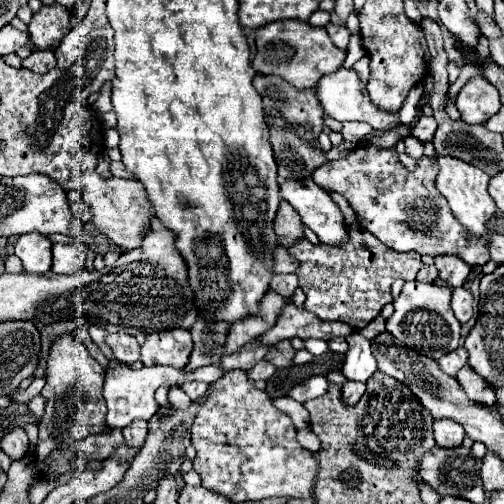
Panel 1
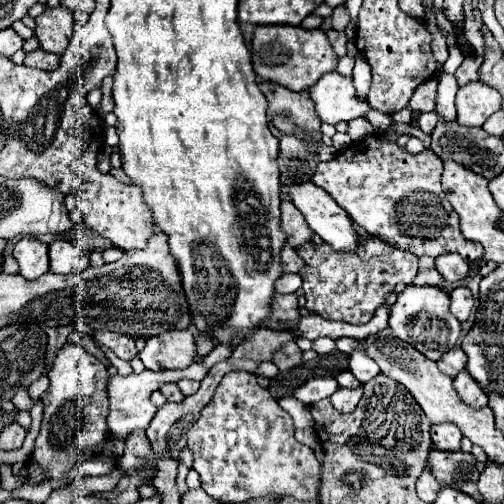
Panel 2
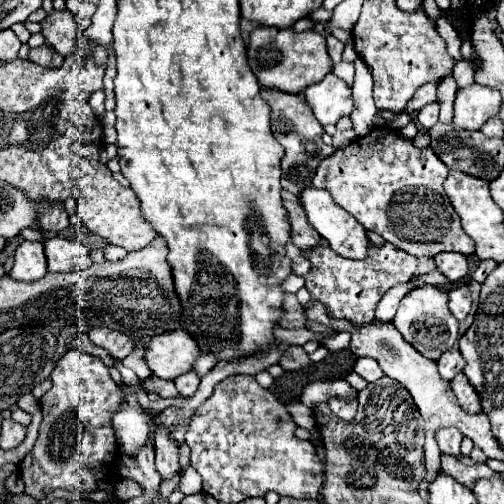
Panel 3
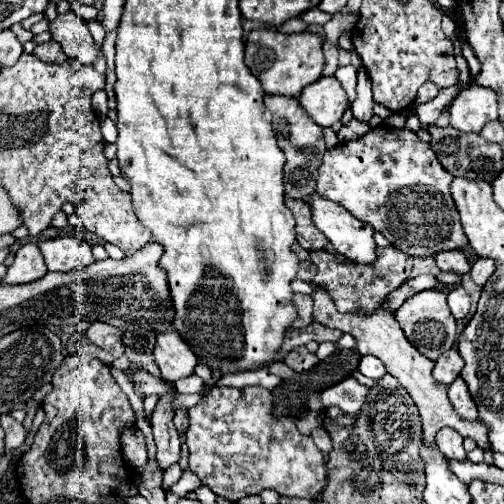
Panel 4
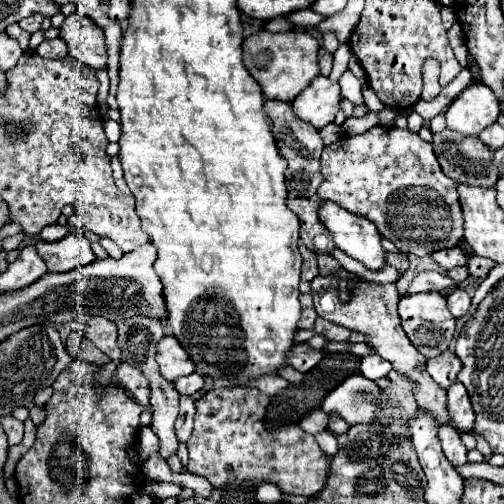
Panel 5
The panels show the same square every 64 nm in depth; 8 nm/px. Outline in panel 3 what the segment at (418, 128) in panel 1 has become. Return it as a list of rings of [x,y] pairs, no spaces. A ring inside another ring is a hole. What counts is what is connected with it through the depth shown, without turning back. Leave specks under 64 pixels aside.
[[[430,102],[430,104],[426,104],[420,112],[418,112],[418,124],[424,128],[424,130],[428,130],[428,128],[432,128],[436,122],[438,122],[438,110],[440,110],[440,104],[438,102]]]

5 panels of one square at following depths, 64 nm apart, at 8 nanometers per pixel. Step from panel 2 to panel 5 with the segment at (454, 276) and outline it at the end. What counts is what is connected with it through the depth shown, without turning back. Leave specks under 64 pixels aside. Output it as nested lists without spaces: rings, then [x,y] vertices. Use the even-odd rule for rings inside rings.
[[[460,246],[456,248],[448,248],[448,250],[438,250],[432,254],[432,258],[444,268],[444,270],[450,270],[454,266],[462,266],[468,262],[468,256],[464,254],[464,250]]]

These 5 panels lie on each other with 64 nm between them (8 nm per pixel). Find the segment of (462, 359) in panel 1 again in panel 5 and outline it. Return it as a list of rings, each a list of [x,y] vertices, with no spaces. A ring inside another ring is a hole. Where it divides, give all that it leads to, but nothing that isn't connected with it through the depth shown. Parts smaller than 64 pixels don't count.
[[[446,350],[442,352],[440,356],[436,358],[430,358],[426,360],[426,372],[434,378],[434,382],[438,382],[442,388],[448,388],[454,380],[456,380],[456,374],[460,372],[462,364],[460,360],[456,358],[454,352]]]

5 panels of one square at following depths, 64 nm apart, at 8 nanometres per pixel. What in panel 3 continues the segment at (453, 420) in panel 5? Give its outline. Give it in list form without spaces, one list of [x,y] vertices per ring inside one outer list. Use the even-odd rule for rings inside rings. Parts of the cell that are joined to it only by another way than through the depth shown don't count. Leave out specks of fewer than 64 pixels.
[[[460,374],[450,382],[450,388],[460,404],[460,408],[464,408],[468,414],[478,414],[480,412],[480,398],[476,398],[476,392],[472,388],[472,384],[468,384],[466,376]]]

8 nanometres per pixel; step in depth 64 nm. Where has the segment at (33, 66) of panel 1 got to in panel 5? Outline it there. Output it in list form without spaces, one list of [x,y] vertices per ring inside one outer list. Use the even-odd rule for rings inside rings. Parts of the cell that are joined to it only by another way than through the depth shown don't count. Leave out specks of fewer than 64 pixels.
[[[54,38],[54,40],[44,40],[38,48],[36,54],[46,56],[46,58],[64,58],[68,56],[68,46],[64,44],[64,40]]]

